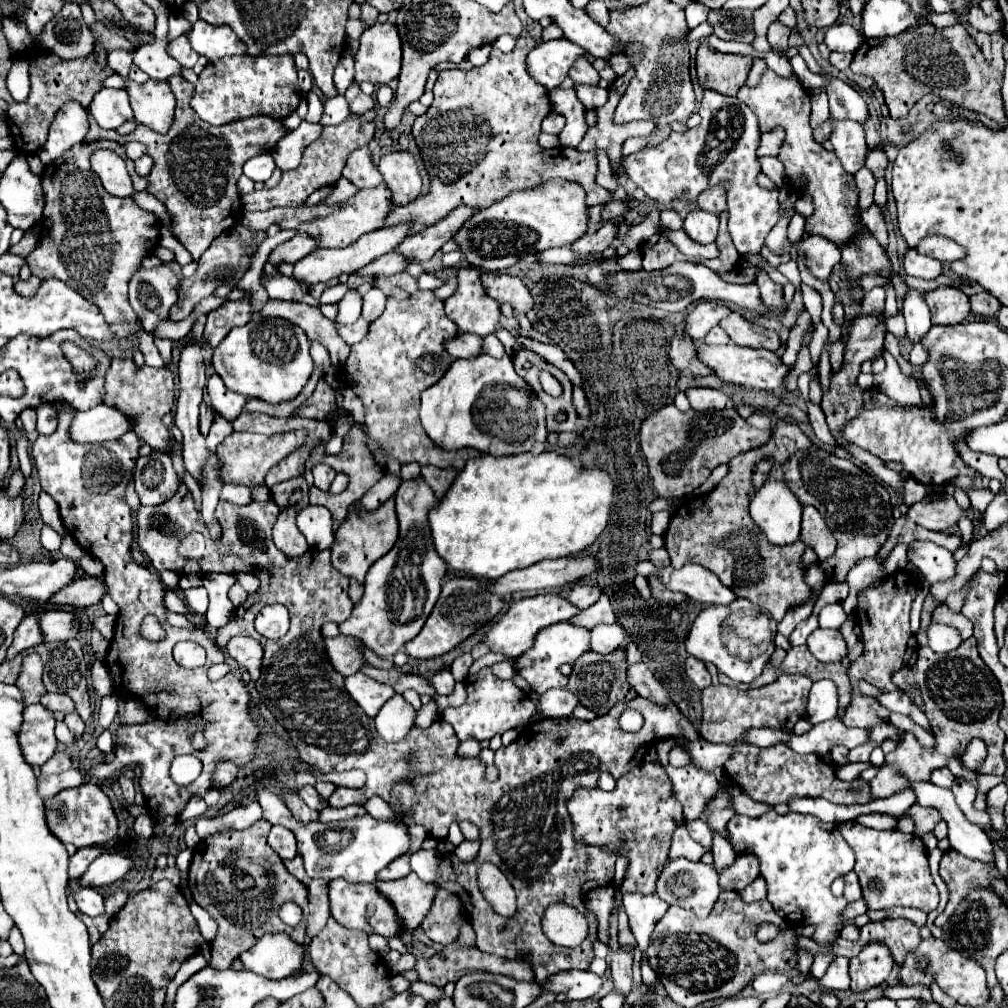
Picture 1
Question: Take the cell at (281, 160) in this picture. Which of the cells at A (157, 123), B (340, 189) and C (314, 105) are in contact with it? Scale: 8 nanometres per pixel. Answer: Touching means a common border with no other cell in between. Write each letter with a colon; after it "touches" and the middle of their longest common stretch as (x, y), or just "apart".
A: apart
B: apart
C: touches (311, 122)

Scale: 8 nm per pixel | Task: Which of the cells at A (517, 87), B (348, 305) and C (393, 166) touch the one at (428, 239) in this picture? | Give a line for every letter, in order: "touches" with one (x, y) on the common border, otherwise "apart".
A: touches (445, 217)
B: apart
C: apart

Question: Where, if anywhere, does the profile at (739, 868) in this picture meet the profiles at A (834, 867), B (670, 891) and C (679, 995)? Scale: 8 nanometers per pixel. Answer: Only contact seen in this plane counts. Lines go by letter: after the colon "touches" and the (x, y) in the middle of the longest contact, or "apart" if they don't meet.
A: touches (756, 859)
B: touches (719, 883)
C: touches (731, 890)

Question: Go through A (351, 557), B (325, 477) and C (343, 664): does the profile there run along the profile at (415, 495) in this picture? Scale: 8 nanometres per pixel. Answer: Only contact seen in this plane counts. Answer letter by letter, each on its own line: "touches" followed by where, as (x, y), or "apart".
A: touches (392, 546)
B: apart
C: touches (352, 636)

